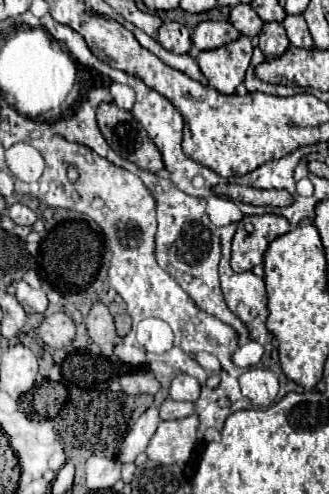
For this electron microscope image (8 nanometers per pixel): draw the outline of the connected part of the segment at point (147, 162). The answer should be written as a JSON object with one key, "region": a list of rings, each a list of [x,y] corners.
{"region":[[[100,104],[96,118],[102,136],[116,154],[134,162],[146,172],[158,174],[160,170],[164,170],[160,150],[130,112],[120,110],[116,104]]]}

